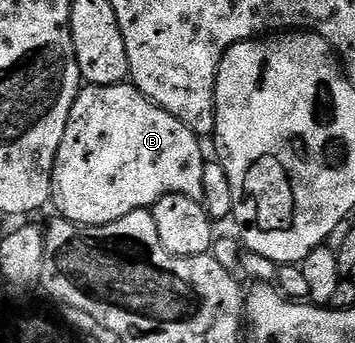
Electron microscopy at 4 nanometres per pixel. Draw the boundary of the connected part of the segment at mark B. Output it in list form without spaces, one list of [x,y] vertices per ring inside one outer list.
[[[88,85],[81,88],[70,119],[62,147],[52,172],[51,204],[61,218],[76,225],[109,225],[139,209],[151,210],[166,195],[181,193],[203,202],[202,171],[206,164],[201,138],[174,115],[155,105],[136,90],[135,85]]]

